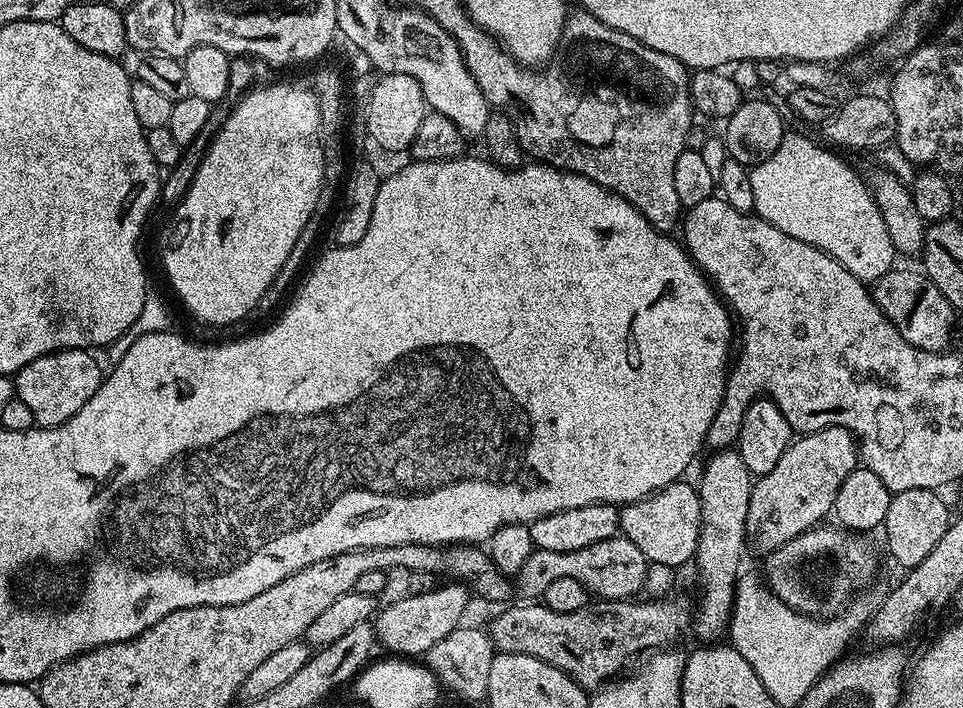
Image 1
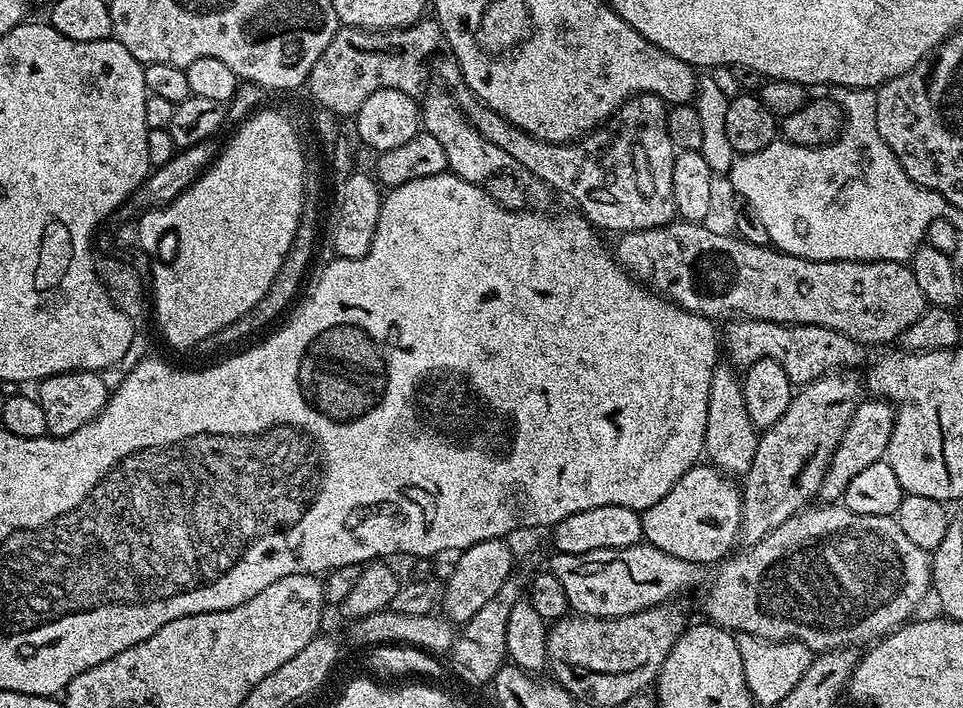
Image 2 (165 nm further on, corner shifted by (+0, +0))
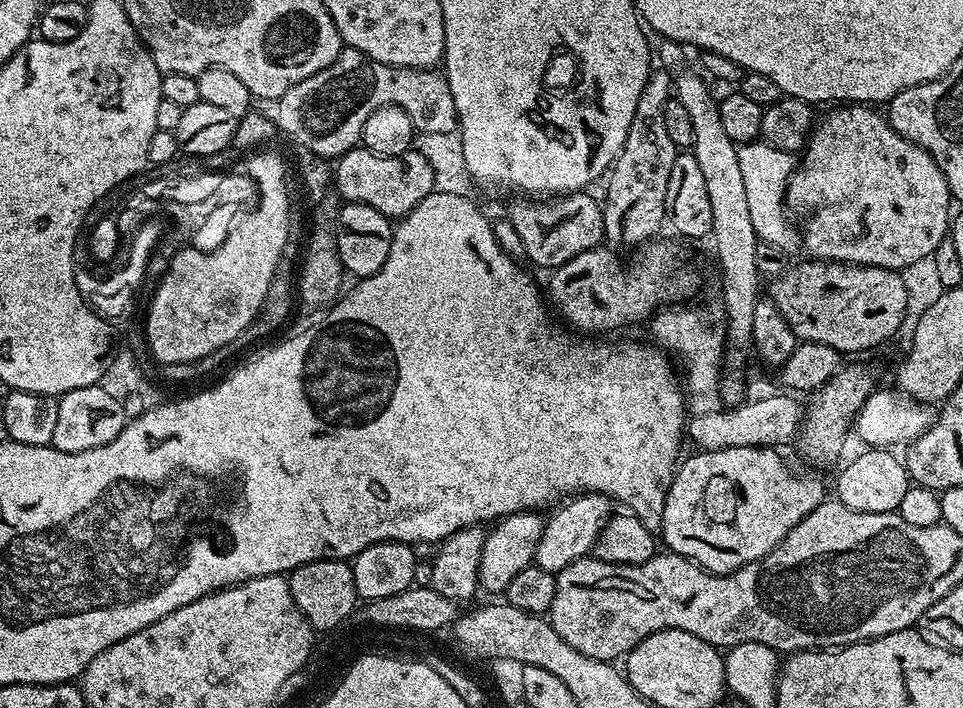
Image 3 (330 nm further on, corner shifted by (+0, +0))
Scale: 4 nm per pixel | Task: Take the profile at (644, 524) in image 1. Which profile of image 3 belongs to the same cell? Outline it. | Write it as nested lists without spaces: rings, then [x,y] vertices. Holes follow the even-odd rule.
[[[738,446],[713,452],[700,450],[695,453],[697,456],[690,457],[688,461],[685,459],[677,467],[668,486],[666,506],[658,529],[663,547],[719,576],[729,576],[734,570],[774,551],[786,534],[790,534],[790,530],[794,530],[794,526],[798,526],[810,510],[826,499],[822,477],[799,476],[776,452],[779,451],[775,447]]]

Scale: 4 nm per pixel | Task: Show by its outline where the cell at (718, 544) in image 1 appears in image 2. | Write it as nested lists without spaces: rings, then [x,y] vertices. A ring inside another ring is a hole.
[[[718,366],[710,378],[710,398],[706,410],[706,438],[704,456],[713,468],[720,469],[729,478],[743,478],[754,462],[754,450],[758,450],[760,441],[750,414],[746,414],[744,385],[737,369],[731,366]]]

